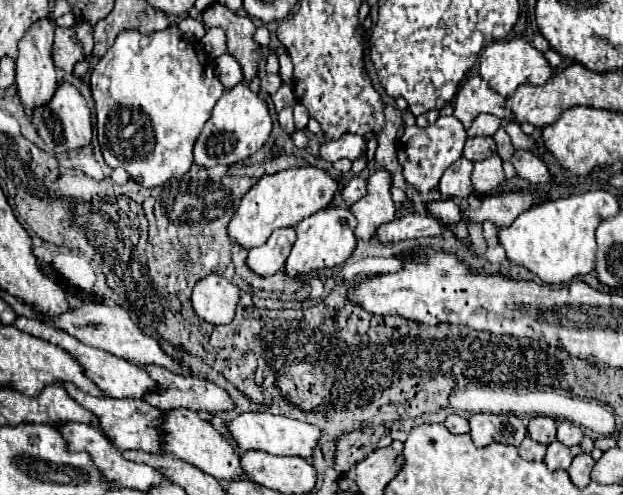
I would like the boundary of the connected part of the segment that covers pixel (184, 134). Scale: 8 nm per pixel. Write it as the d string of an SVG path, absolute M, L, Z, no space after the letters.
M176 23L150 35L132 29L120 33L114 45L106 51L104 57L98 59L96 67L92 69L90 89L96 103L98 143L106 165L112 169L122 167L132 181L144 185L146 189L154 189L188 173L194 163L192 149L196 137L202 133L204 123L208 117L212 117L216 101L224 93L224 85L216 77L214 63L202 51L200 43L188 41L180 33Z

